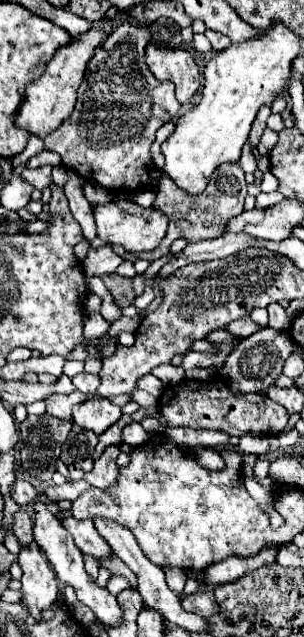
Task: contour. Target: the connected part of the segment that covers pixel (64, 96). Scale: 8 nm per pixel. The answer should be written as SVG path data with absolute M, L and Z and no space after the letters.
M108 18L96 20L96 22L92 22L92 28L86 34L82 34L78 40L72 38L68 46L62 46L54 54L54 58L48 62L42 78L38 78L38 82L32 82L32 86L26 88L26 98L18 112L18 124L24 130L30 130L30 134L36 134L36 136L46 136L52 130L56 130L72 114L76 98L78 98L78 88L86 74L88 62L94 58L96 48L104 42L104 38L110 36L112 30L114 30L112 20L108 20Z

